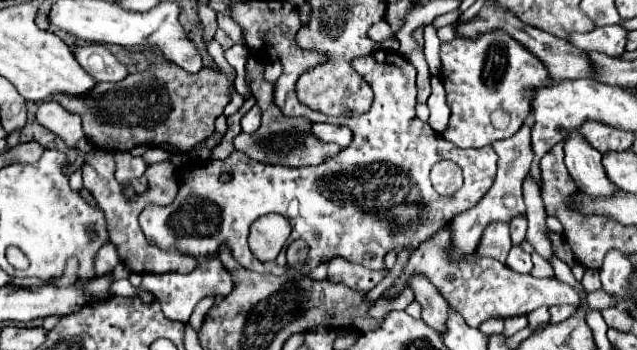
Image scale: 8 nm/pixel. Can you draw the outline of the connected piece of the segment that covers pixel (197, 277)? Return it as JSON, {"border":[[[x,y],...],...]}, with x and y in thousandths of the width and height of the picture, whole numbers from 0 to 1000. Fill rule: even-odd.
{"border":[[[331,734],[319,757],[306,763],[300,780],[256,780],[256,786],[228,780],[221,803],[221,826],[243,843],[253,860],[253,877],[262,911],[294,923],[297,900],[303,894],[303,877],[319,849],[356,849],[366,831],[366,797],[363,797],[363,780],[344,746],[344,734]]]}

